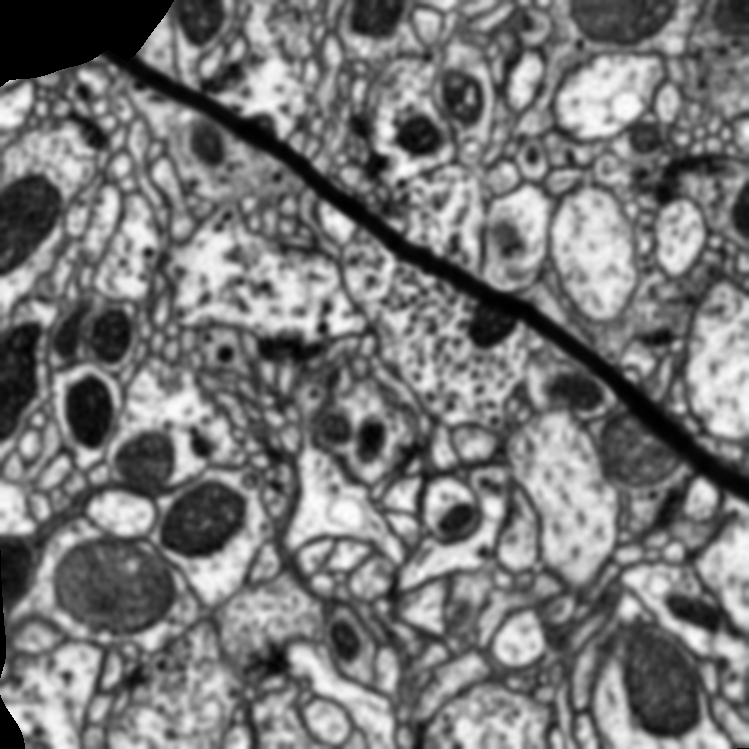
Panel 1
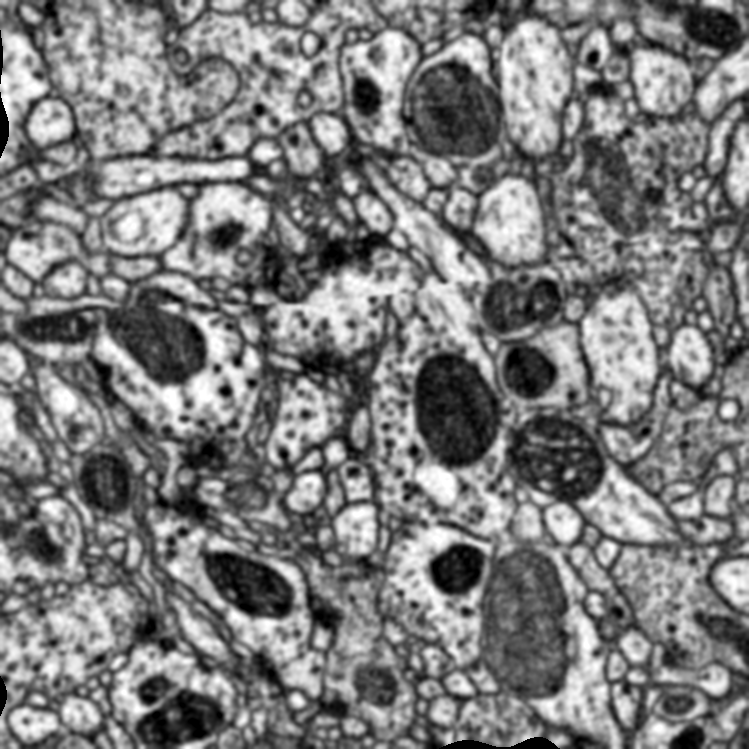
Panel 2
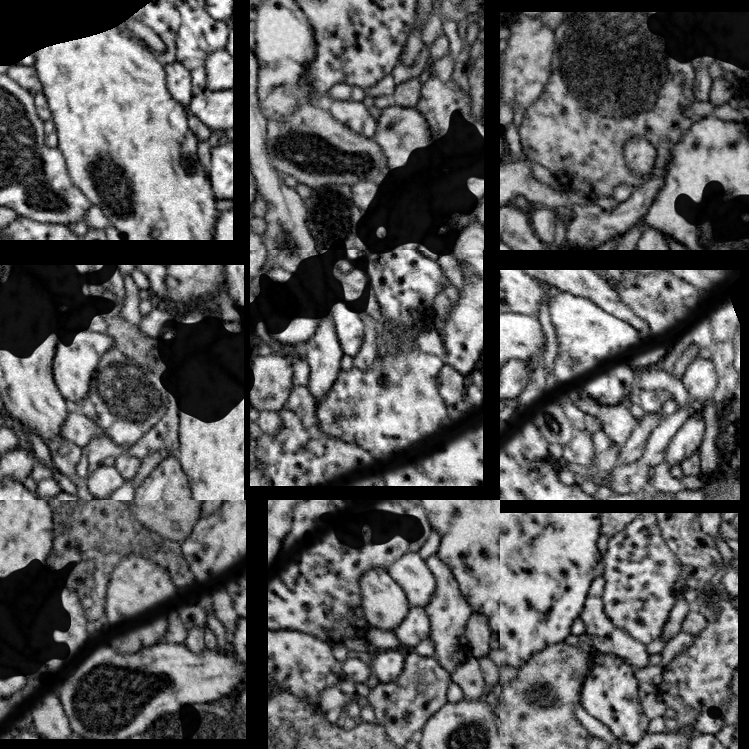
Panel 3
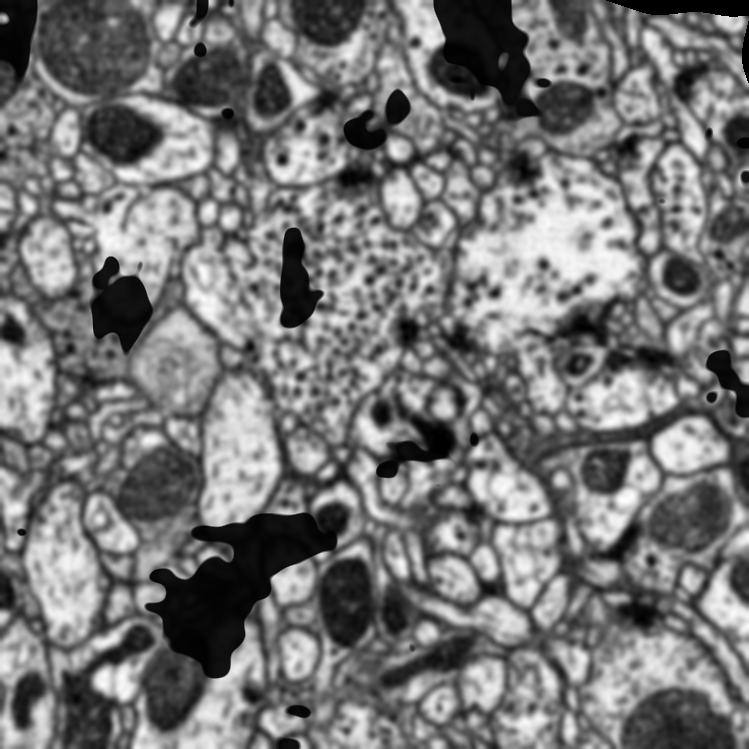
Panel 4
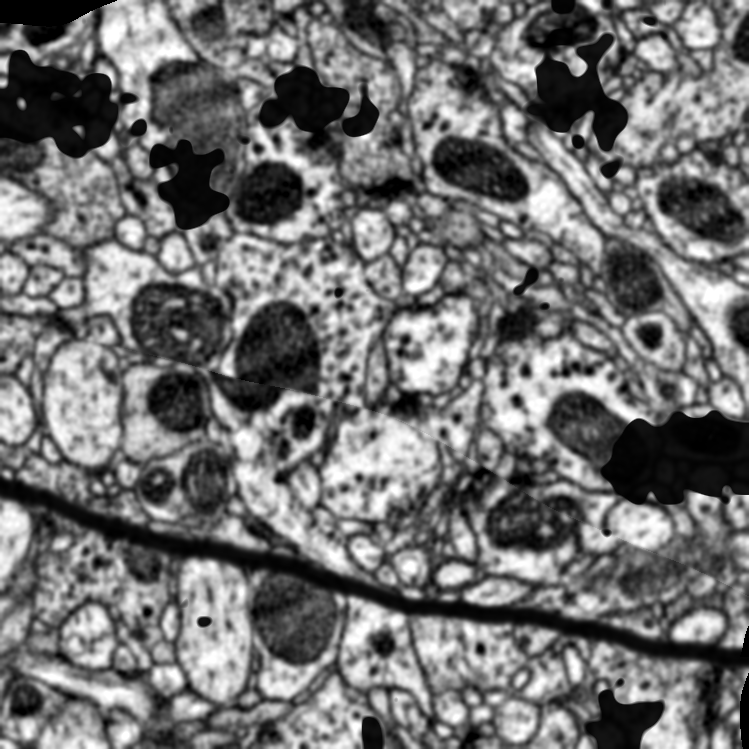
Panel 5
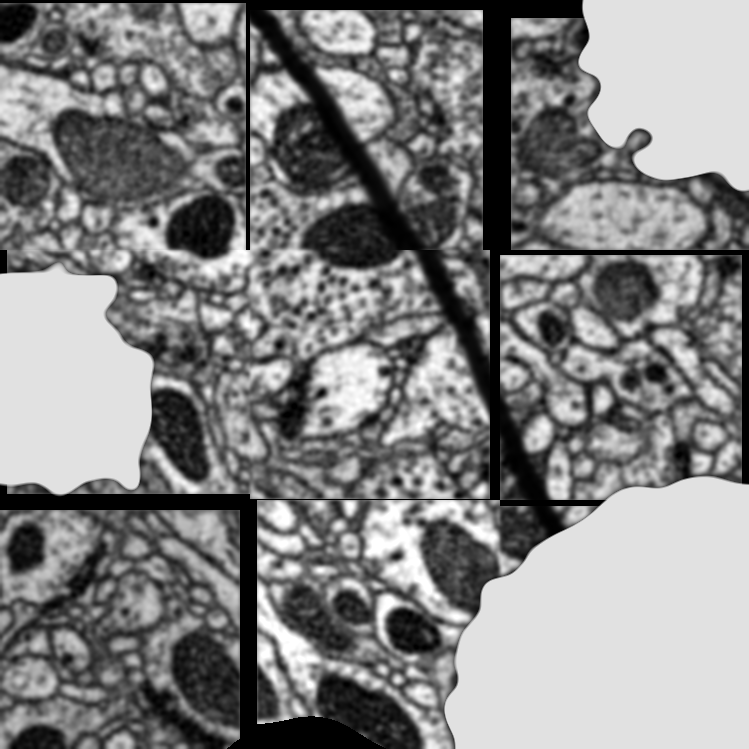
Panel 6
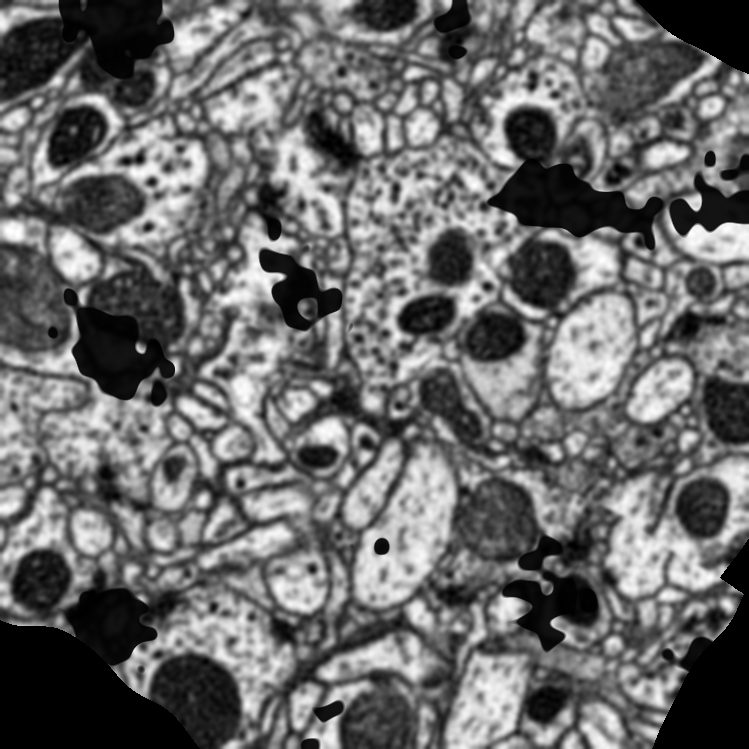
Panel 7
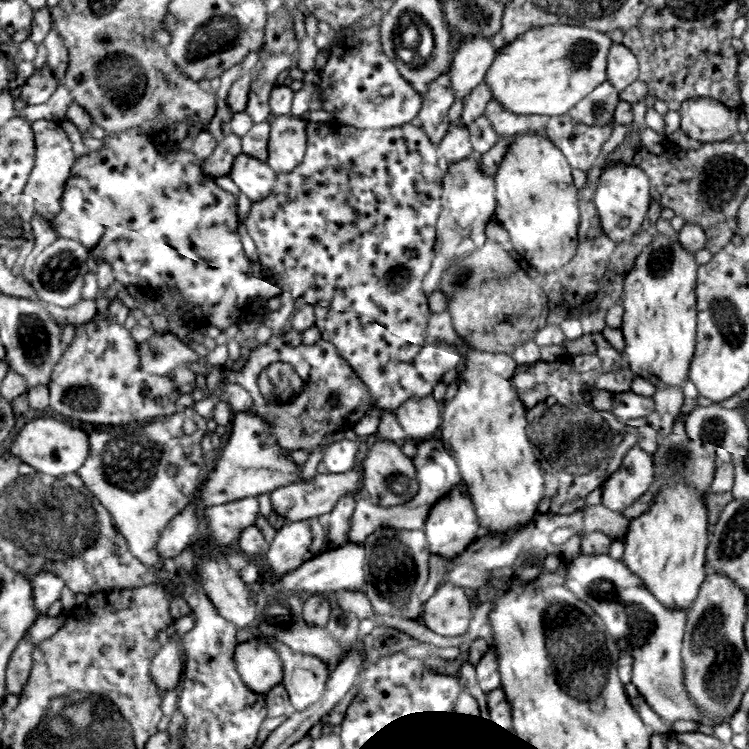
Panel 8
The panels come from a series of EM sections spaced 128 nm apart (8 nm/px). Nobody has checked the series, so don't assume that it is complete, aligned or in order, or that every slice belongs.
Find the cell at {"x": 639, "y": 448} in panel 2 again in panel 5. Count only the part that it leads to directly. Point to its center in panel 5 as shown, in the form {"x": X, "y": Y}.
{"x": 93, "y": 334}

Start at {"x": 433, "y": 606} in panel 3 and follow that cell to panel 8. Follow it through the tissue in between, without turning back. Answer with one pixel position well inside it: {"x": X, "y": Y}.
{"x": 217, "y": 165}

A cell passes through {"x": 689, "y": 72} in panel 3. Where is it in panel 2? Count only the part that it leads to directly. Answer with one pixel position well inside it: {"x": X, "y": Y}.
{"x": 104, "y": 51}

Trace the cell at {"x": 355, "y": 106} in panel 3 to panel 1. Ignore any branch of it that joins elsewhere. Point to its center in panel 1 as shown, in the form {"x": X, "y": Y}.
{"x": 369, "y": 711}

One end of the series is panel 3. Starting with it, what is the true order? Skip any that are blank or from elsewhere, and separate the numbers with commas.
3, 4, 8, 1, 7, 6, 5, 2

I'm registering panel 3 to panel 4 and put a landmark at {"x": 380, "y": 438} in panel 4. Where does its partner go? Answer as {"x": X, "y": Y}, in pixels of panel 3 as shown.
{"x": 350, "y": 385}

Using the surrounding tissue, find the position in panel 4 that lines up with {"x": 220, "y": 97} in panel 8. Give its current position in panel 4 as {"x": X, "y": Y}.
{"x": 466, "y": 138}

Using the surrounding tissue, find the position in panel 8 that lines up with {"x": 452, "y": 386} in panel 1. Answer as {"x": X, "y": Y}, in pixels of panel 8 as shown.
{"x": 389, "y": 357}

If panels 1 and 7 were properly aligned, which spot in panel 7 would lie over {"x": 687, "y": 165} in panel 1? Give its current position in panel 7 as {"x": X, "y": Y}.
{"x": 719, "y": 330}

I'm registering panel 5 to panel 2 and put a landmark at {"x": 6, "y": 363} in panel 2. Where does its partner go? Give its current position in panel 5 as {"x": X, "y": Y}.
{"x": 732, "y": 395}

